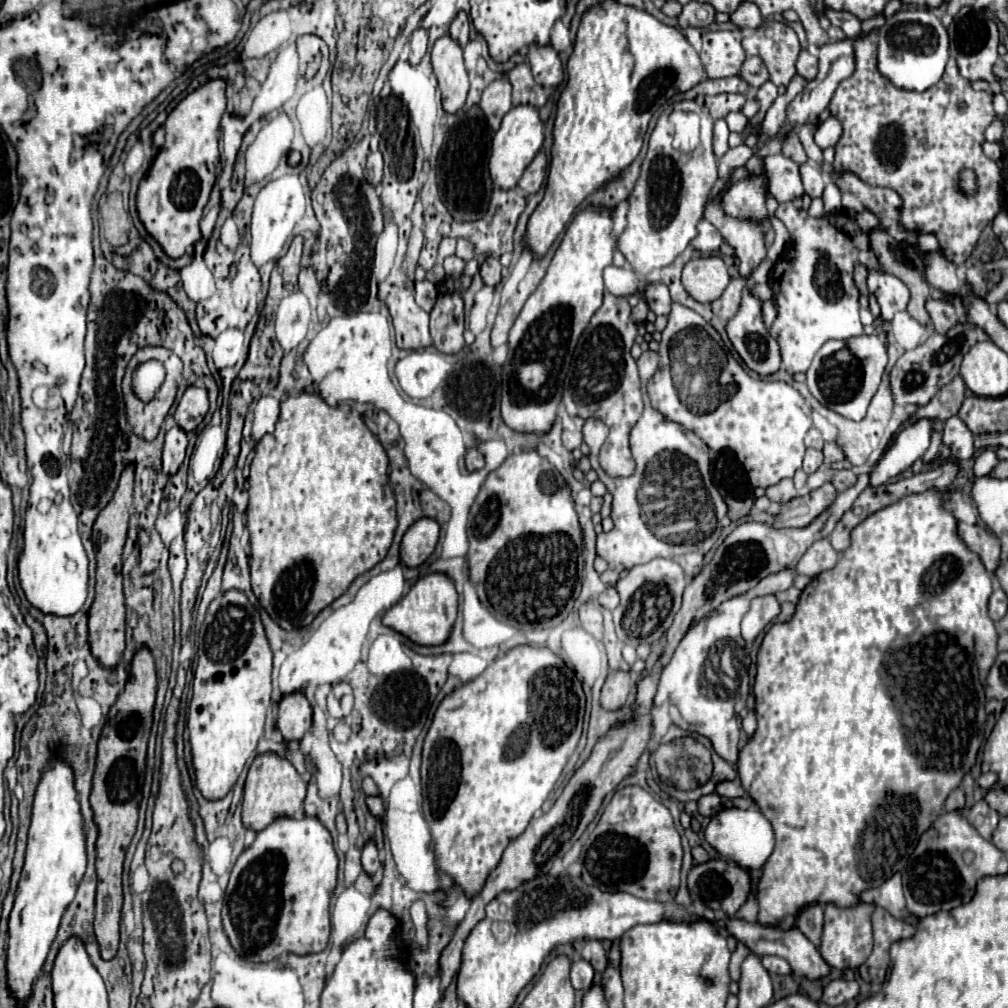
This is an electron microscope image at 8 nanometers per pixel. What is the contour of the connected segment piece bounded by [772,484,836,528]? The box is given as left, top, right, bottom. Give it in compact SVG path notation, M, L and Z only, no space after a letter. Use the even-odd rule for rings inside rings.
M822 484L820 488L782 504L782 510L776 514L772 526L774 528L804 528L812 520L816 520L816 516L820 516L820 512L824 512L824 508L832 504L832 500L836 500L836 488L832 484Z

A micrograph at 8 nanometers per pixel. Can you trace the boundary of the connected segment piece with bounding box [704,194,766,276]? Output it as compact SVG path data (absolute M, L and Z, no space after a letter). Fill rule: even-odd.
M722 194L714 196L706 204L704 218L710 220L722 234L724 242L728 242L736 250L736 258L740 262L740 276L750 276L752 270L766 258L764 246L764 224L752 218L732 218L720 208Z

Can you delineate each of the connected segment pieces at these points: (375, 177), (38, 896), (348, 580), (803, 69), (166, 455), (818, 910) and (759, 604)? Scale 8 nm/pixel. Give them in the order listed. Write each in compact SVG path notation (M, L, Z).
M372 152L368 156L368 164L366 164L366 174L364 178L372 184L378 186L382 182L382 154L380 152Z
M52 760L52 770L42 774L36 790L26 862L8 922L8 988L12 988L12 996L16 996L20 1002L32 996L32 984L46 962L48 950L60 926L60 918L74 900L76 888L86 872L86 842L82 828L84 820L80 814L72 768L62 760Z
M302 392L296 398L286 398L280 404L280 418L276 422L276 430L272 434L266 434L254 448L254 460L250 464L250 476L248 476L248 510L246 510L246 528L250 532L250 576L252 576L252 590L258 596L262 608L268 612L268 616L284 630L292 630L296 626L306 624L306 618L310 616L310 622L318 616L318 612L326 606L330 606L336 598L340 598L346 588L352 584L352 580L370 568L374 568L388 552L394 530L396 530L396 500L394 492L388 482L388 456L378 442L378 438L366 428L364 420L360 416L352 416L350 412L344 412L340 408L328 406L318 394L306 394Z
M802 50L798 56L798 62L796 62L796 70L806 80L812 80L818 72L818 58L810 50Z
M174 426L170 432L166 432L166 442L164 442L164 452L162 452L162 470L172 476L178 472L178 468L184 462L184 454L186 454L186 444L188 444L188 436Z
M820 904L808 906L806 910L800 912L796 926L812 944L820 946L820 932L824 928L824 908Z
M760 596L752 600L748 612L742 620L742 638L746 644L752 644L754 638L760 634L760 630L780 612L780 604L774 596Z

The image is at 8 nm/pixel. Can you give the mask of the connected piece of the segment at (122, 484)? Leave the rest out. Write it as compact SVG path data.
M128 466L122 472L118 488L108 502L108 506L98 514L94 524L94 548L96 548L96 598L88 610L88 644L92 656L104 668L116 668L124 652L124 594L122 594L122 548L126 542L128 530L128 510L132 504L132 484L134 484L134 466Z

